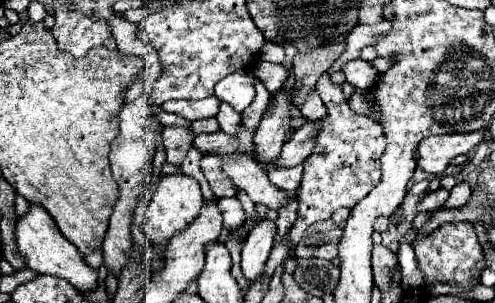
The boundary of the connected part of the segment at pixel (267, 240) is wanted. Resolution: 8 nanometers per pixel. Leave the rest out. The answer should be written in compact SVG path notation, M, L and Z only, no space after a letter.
M263 218L251 228L241 252L241 270L247 280L255 280L263 272L263 264L269 256L269 250L273 248L275 236L277 224L273 220Z

